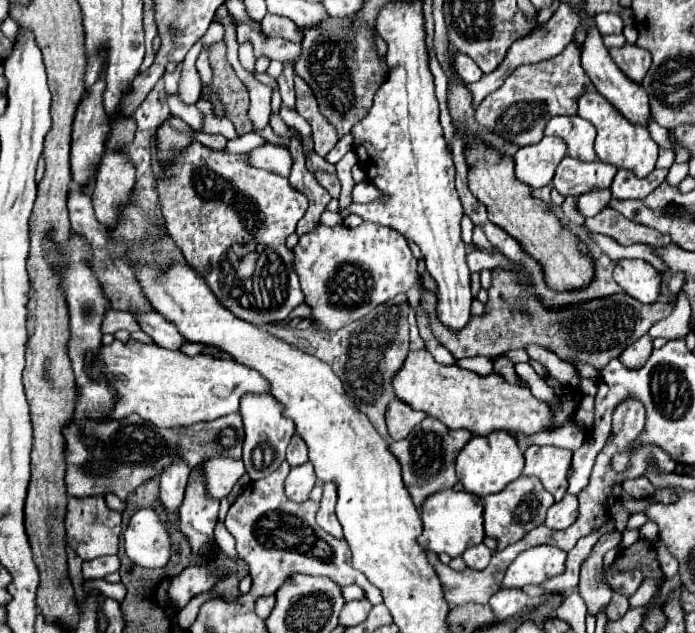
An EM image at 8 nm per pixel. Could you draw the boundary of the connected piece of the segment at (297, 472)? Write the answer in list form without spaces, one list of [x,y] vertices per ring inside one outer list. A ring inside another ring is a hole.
[[[304,463],[300,467],[294,467],[290,471],[290,475],[286,477],[286,483],[284,483],[286,497],[296,501],[296,503],[306,501],[314,483],[316,483],[316,475],[314,475],[314,469],[312,469],[312,463]]]

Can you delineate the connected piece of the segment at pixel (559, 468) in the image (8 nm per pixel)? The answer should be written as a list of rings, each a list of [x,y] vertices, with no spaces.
[[[528,447],[524,451],[526,465],[522,475],[534,475],[542,481],[546,491],[554,495],[556,501],[560,501],[566,495],[568,479],[566,473],[570,469],[572,451],[558,449],[558,447]]]

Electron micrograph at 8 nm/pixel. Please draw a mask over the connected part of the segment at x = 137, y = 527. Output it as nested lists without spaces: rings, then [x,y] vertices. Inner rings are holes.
[[[138,509],[132,515],[124,533],[124,547],[128,557],[140,567],[166,567],[172,553],[170,533],[154,509]]]

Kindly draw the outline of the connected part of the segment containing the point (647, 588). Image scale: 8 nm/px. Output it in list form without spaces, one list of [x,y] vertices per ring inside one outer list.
[[[652,578],[645,579],[638,591],[629,598],[629,609],[645,606],[654,596],[657,589],[657,582]]]

